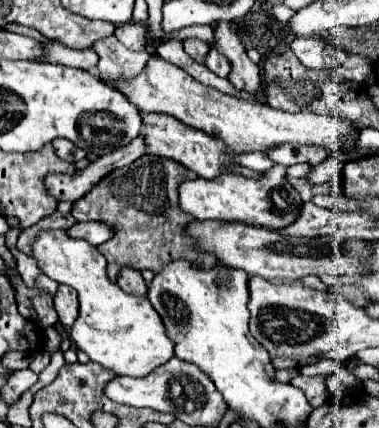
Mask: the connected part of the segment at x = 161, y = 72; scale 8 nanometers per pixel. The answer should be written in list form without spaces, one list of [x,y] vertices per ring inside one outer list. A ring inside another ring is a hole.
[[[151,54],[143,72],[133,78],[119,78],[115,86],[143,112],[161,112],[175,116],[187,126],[199,128],[207,134],[219,136],[225,140],[229,148],[235,152],[263,152],[269,146],[293,142],[293,144],[309,144],[309,146],[327,146],[329,150],[337,150],[337,142],[345,134],[357,132],[349,122],[341,118],[317,116],[313,112],[283,112],[275,110],[267,104],[253,104],[229,94],[223,94],[211,86],[205,86],[191,78],[179,66]]]

